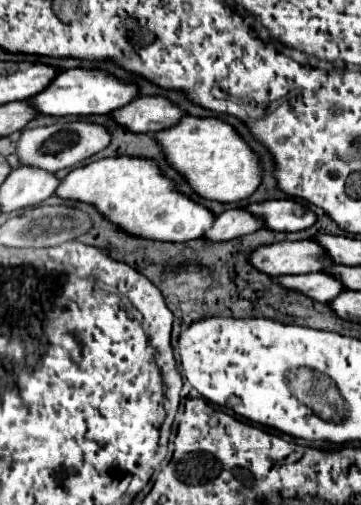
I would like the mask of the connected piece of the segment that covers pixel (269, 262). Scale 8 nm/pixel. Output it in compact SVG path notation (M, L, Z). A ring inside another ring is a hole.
M314 240L300 242L274 242L270 246L258 246L250 254L250 264L270 276L282 274L308 274L322 272L332 266L326 252Z

